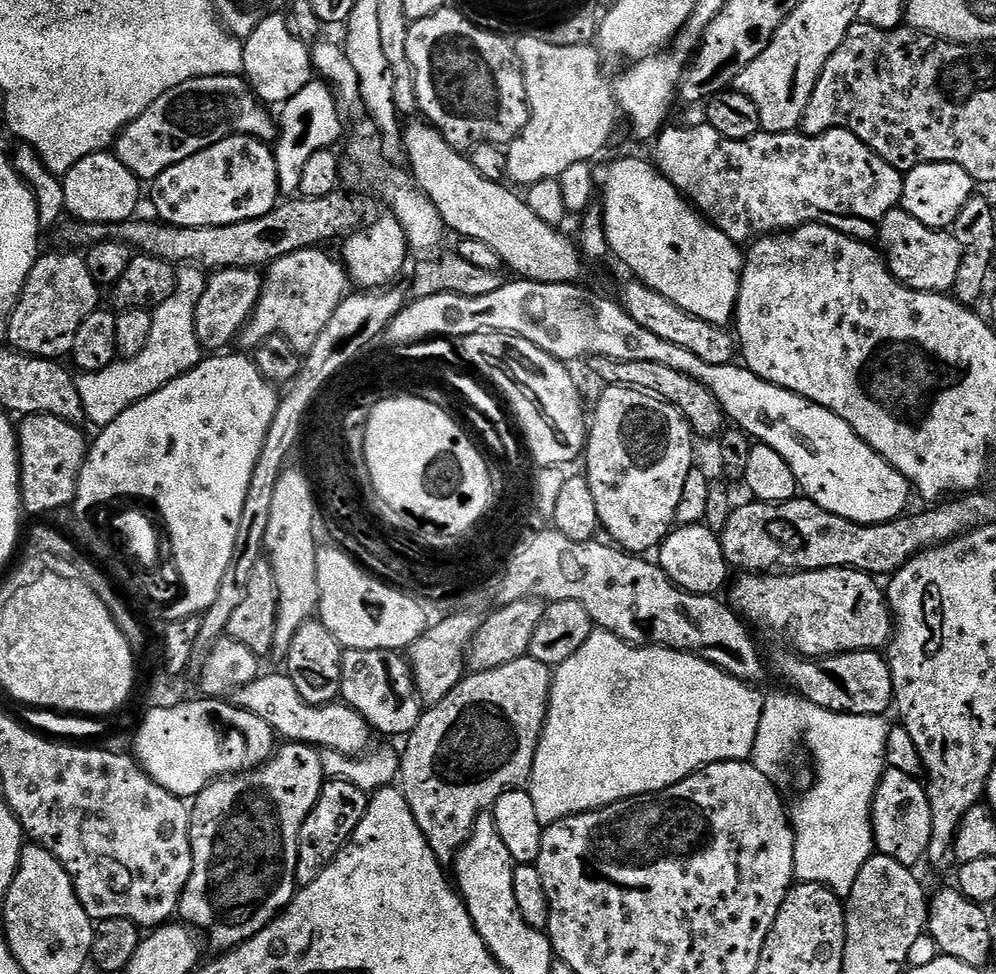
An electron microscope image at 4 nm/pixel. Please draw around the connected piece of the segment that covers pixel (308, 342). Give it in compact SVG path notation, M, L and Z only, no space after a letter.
M303 248L271 264L252 318L244 326L242 340L255 346L271 336L285 336L298 349L314 346L318 334L322 334L326 322L330 322L334 310L350 292L348 269L337 257L335 260L324 252L327 251L320 248Z

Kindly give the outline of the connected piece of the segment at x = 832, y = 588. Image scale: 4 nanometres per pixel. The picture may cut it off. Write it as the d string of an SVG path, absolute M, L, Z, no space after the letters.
M823 568L809 572L780 570L775 574L744 572L737 576L730 584L731 607L745 621L765 624L770 631L785 636L805 658L880 650L894 635L894 617L885 589L881 585L879 588L877 577L869 573Z

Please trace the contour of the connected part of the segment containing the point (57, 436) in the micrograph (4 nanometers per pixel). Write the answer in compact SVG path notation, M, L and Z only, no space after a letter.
M38 414L37 416L25 416L18 424L18 447L20 450L20 498L25 513L36 518L44 518L47 512L56 512L73 503L78 490L78 478L84 465L84 459L88 456L90 447L89 437L84 437L79 432L77 425L71 420L54 418L50 414Z

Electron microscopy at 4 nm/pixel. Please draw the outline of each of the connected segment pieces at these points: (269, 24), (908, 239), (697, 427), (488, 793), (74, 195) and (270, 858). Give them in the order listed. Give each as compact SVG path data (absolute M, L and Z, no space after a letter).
M283 13L268 16L244 40L243 75L261 101L279 105L288 101L314 78L311 49L289 28Z
M897 210L886 214L880 223L878 248L899 284L905 284L916 292L951 293L954 278L958 278L958 266L962 262L962 250L951 231L922 226L918 218Z
M605 356L591 357L590 364L593 374L601 380L601 385L638 388L642 392L650 392L653 396L660 397L661 400L667 400L688 419L697 437L716 438L725 431L724 407L720 405L718 398L714 398L714 394L710 394L710 390L706 390L706 386L702 386L702 382L690 378L690 374L681 374L671 366L662 366L662 362L622 362Z
M529 655L489 672L472 672L465 675L460 687L450 690L442 702L431 705L407 736L405 744L408 745L402 748L400 758L398 784L414 814L414 822L418 822L430 850L434 850L441 864L453 863L457 851L472 836L476 819L494 807L504 792L524 788L531 781L534 754L548 717L553 675L549 665Z
M105 150L95 152L82 162L74 165L69 172L63 173L64 182L64 206L67 215L85 224L120 224L123 220L133 219L137 215L136 207L140 204L140 188L142 181L126 167L115 154Z
M284 742L275 749L273 755L269 756L259 768L253 768L250 772L237 772L235 776L222 776L212 781L204 787L198 795L194 797L190 804L190 846L192 847L192 873L190 874L190 882L186 882L186 890L180 899L178 916L183 923L191 926L193 929L199 930L214 947L220 948L216 950L227 950L237 948L242 942L246 942L254 934L267 926L275 916L287 908L288 903L298 891L296 883L296 867L298 866L298 838L302 834L302 822L306 822L306 818L310 814L310 810L314 810L314 806L320 797L320 791L324 789L326 777L324 767L322 766L322 758L320 752L311 744L294 744Z

